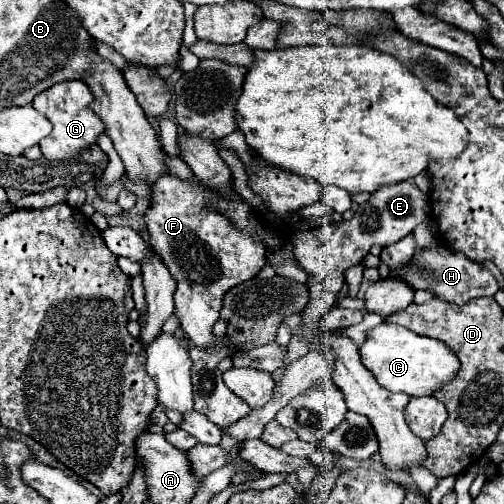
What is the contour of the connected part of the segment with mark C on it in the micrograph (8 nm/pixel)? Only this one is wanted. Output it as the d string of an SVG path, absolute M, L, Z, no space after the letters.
M387 322L367 332L367 342L359 348L359 352L361 362L373 372L383 388L391 392L405 392L409 396L433 396L433 392L457 378L461 368L457 354L445 342L413 334L403 326Z

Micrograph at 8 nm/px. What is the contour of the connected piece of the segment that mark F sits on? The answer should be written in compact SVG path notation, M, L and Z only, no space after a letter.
M161 174L157 182L151 184L151 206L145 212L145 224L149 232L149 242L155 254L163 260L171 276L177 280L175 292L175 316L185 332L185 336L199 348L217 348L225 350L233 358L239 350L233 346L231 338L225 334L217 340L213 326L220 318L223 294L253 278L267 262L267 246L251 232L231 226L231 220L213 208L213 198L227 202L245 202L239 192L219 192L211 186L205 186L199 178L181 180L175 174Z

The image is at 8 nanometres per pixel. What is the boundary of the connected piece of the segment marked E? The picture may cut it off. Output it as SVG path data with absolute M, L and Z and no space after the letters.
M401 182L397 186L383 186L381 190L373 192L371 200L361 204L359 210L351 220L341 222L329 222L319 228L311 228L305 232L295 234L293 238L293 254L301 268L307 272L309 280L309 294L311 300L303 310L303 326L299 328L301 334L295 334L289 342L289 362L297 360L299 356L307 354L309 344L313 342L317 330L319 330L319 318L331 310L337 302L339 290L345 286L343 274L347 268L361 264L361 260L369 254L371 246L389 246L393 242L399 242L401 238L409 236L425 218L429 212L429 196L421 192L411 182Z

